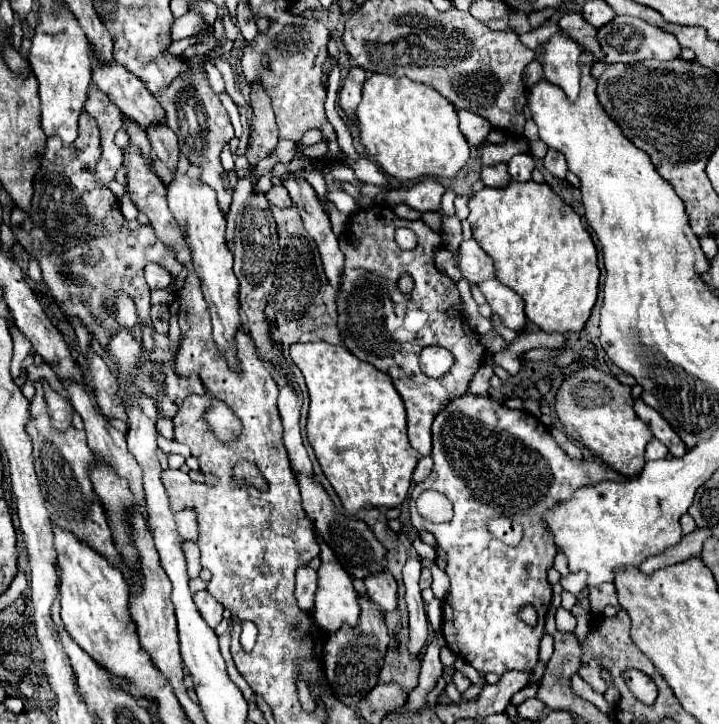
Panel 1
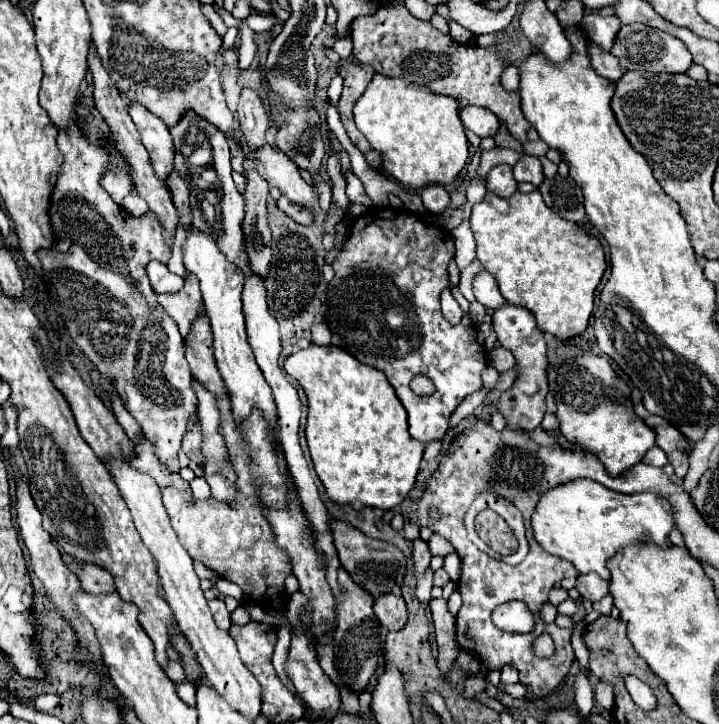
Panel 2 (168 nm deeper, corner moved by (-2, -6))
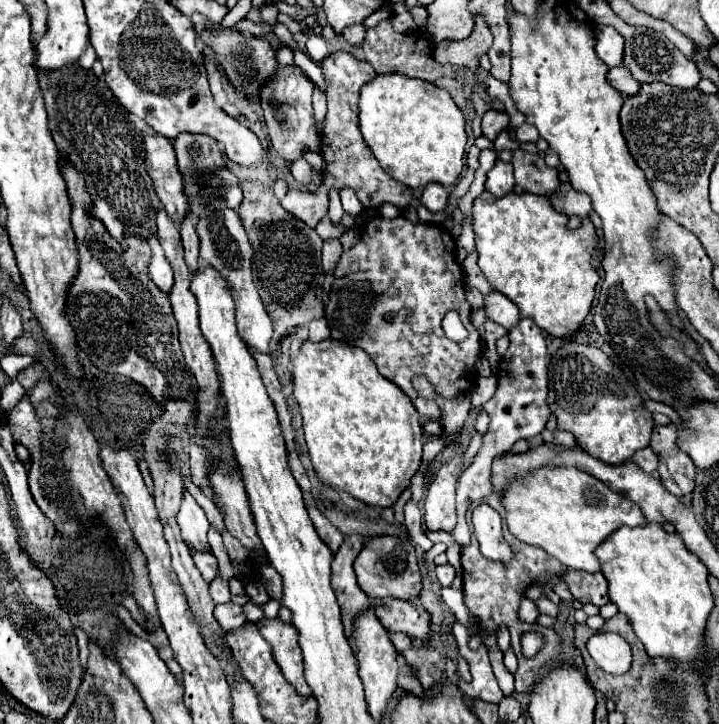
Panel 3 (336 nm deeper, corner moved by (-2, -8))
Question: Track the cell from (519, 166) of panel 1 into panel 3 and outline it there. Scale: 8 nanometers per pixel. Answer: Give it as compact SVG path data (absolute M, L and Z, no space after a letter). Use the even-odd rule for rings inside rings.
M517 149L513 151L511 163L515 167L515 181L523 191L545 197L551 197L559 191L561 181L557 177L557 169L547 167L543 157L539 157L537 153Z

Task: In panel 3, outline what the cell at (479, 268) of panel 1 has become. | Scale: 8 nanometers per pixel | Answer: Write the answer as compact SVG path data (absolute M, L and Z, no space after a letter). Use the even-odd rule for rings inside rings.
M493 291L489 297L485 297L485 311L487 317L493 319L495 323L503 325L507 331L509 327L519 323L519 309L515 303L511 303L505 295Z

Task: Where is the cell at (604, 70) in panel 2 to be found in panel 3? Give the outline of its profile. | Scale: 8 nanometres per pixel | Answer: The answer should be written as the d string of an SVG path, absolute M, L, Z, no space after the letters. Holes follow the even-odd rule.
M613 67L611 71L609 71L609 83L619 91L619 93L623 93L623 95L637 95L637 91L639 91L639 87L641 87L641 83L639 81L635 81L633 79L633 75L629 75L629 69L627 67Z

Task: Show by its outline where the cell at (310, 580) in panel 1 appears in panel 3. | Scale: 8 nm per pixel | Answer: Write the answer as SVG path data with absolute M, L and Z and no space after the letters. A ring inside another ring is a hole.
M264 617L257 623L257 627L263 639L271 645L273 657L281 667L285 679L297 689L299 695L309 695L309 685L303 675L301 647L297 643L297 629L289 623L283 623L279 617L274 619Z

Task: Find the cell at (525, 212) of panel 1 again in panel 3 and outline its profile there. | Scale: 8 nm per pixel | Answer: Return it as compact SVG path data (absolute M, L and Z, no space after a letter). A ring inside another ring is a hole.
M483 191L473 201L475 247L487 281L519 307L521 317L533 319L555 337L579 329L591 309L599 281L591 265L591 255L597 249L593 223L583 219L577 229L569 229L567 221L569 217L555 211L547 197L533 193L495 197Z

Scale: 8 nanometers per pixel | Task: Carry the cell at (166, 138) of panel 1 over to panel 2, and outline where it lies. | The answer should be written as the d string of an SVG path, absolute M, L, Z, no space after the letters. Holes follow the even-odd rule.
M173 167L171 169L171 173L167 175L167 187L169 187L169 191L171 191L171 195L173 195L173 203L175 203L175 207L181 211L181 221L183 221L183 225L187 227L189 223L191 223L191 211L189 211L189 191L187 191L187 185L185 185L185 181L181 179L181 175L179 175L179 171Z

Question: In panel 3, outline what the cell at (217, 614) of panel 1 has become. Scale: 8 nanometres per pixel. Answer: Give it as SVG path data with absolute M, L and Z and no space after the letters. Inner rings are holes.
M235 603L217 605L217 607L215 607L215 617L217 617L219 625L221 625L225 631L237 629L237 627L241 627L241 625L247 623L247 617L245 617L245 613L243 613L243 607L241 607L241 605L235 605Z

